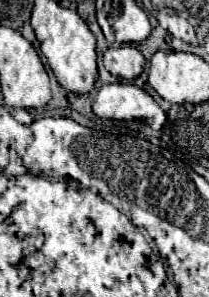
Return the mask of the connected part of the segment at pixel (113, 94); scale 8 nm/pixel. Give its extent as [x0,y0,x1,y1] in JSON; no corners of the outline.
[93,82,167,130]

